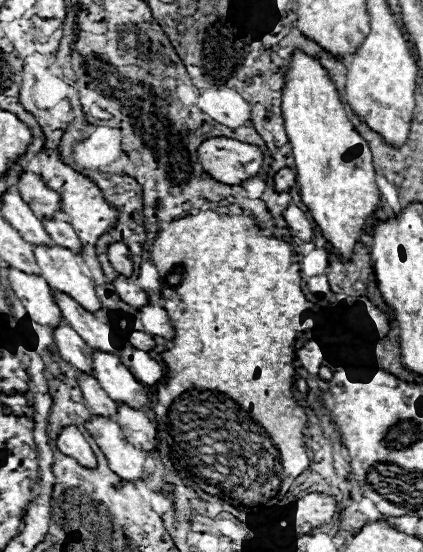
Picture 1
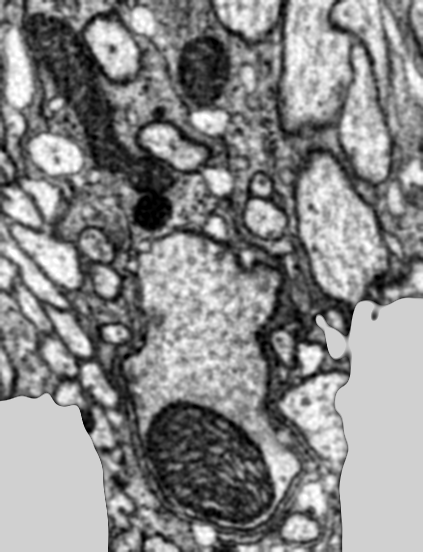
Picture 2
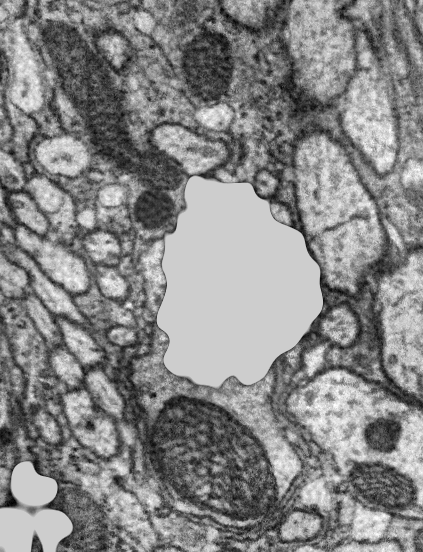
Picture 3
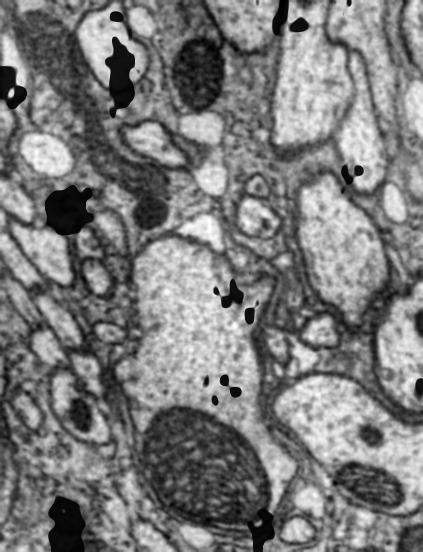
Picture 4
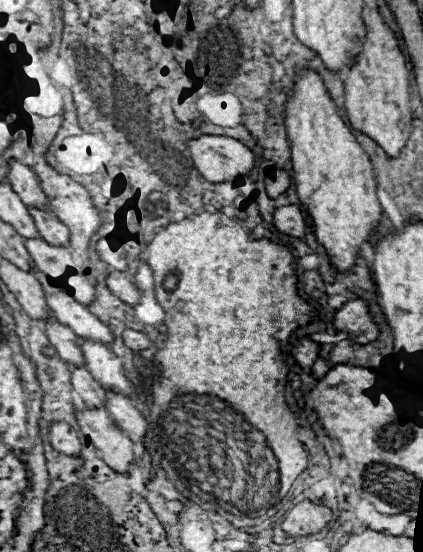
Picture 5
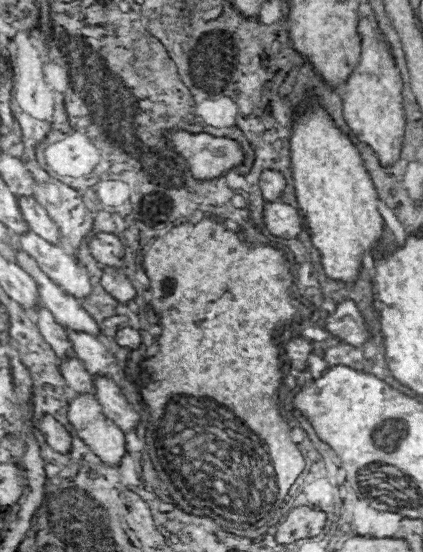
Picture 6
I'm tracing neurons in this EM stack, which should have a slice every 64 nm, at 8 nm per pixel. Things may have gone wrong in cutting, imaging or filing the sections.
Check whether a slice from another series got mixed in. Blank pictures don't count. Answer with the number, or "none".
none

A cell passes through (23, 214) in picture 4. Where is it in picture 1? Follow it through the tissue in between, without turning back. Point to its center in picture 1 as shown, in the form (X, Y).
(62, 233)

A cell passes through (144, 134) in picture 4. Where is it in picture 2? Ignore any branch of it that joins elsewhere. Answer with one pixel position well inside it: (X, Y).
(168, 143)

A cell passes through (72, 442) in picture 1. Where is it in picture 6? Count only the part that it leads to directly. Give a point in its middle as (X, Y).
(57, 436)

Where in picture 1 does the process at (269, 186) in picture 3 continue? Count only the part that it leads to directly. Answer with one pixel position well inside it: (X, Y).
(285, 179)

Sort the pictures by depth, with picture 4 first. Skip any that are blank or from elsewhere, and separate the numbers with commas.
4, 2, 3, 6, 5, 1

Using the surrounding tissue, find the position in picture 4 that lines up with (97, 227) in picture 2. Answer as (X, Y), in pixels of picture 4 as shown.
(97, 227)

